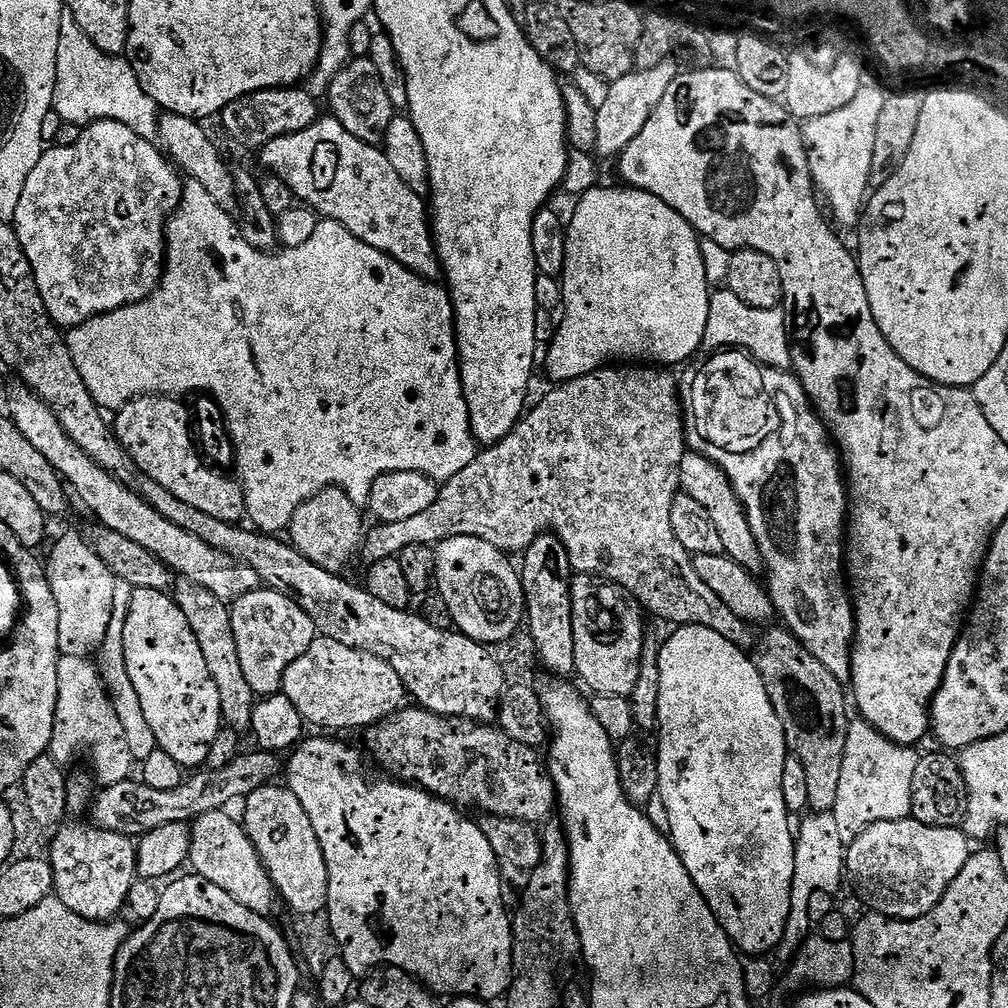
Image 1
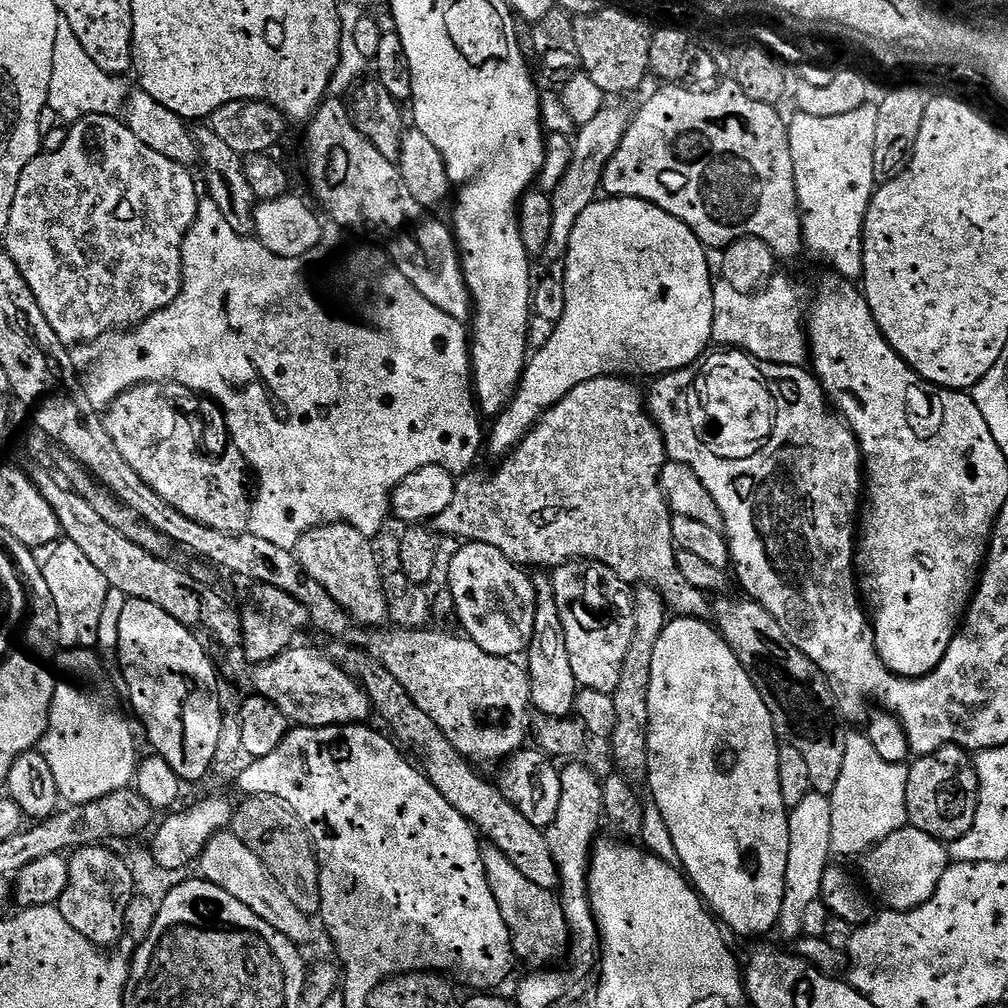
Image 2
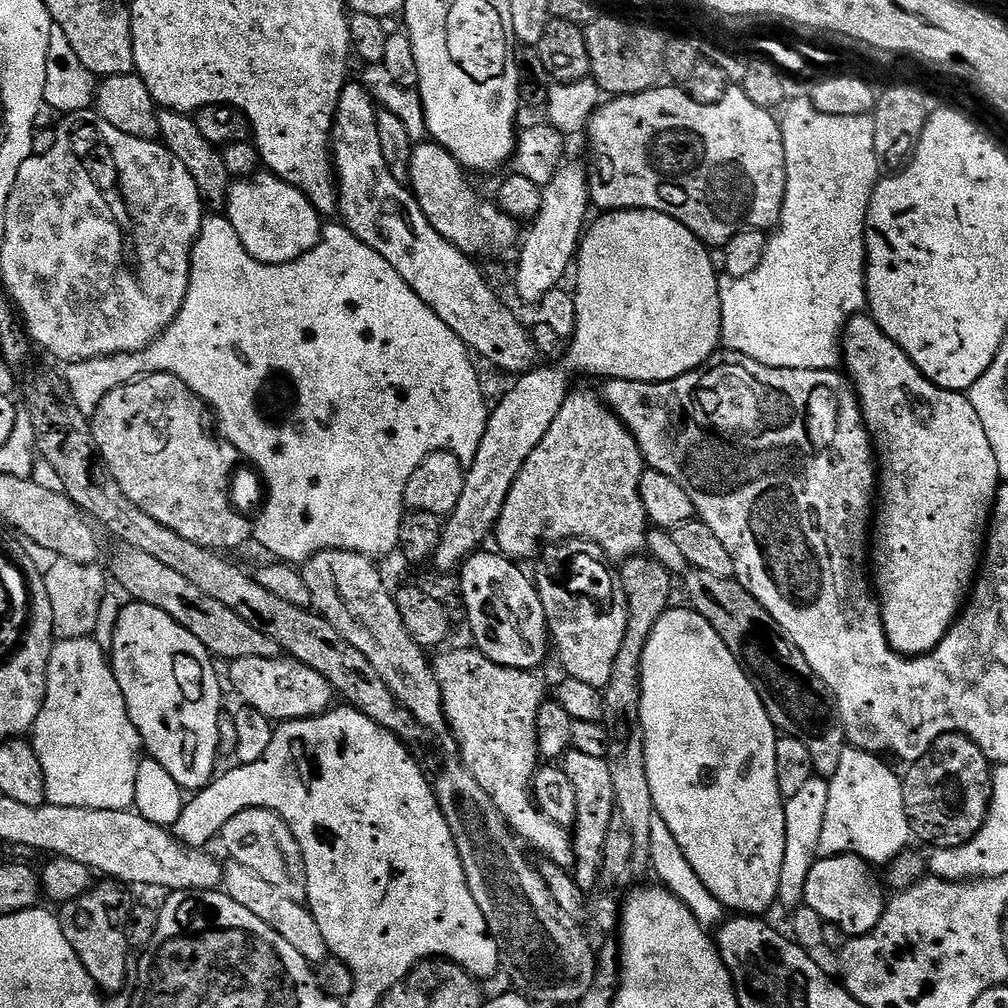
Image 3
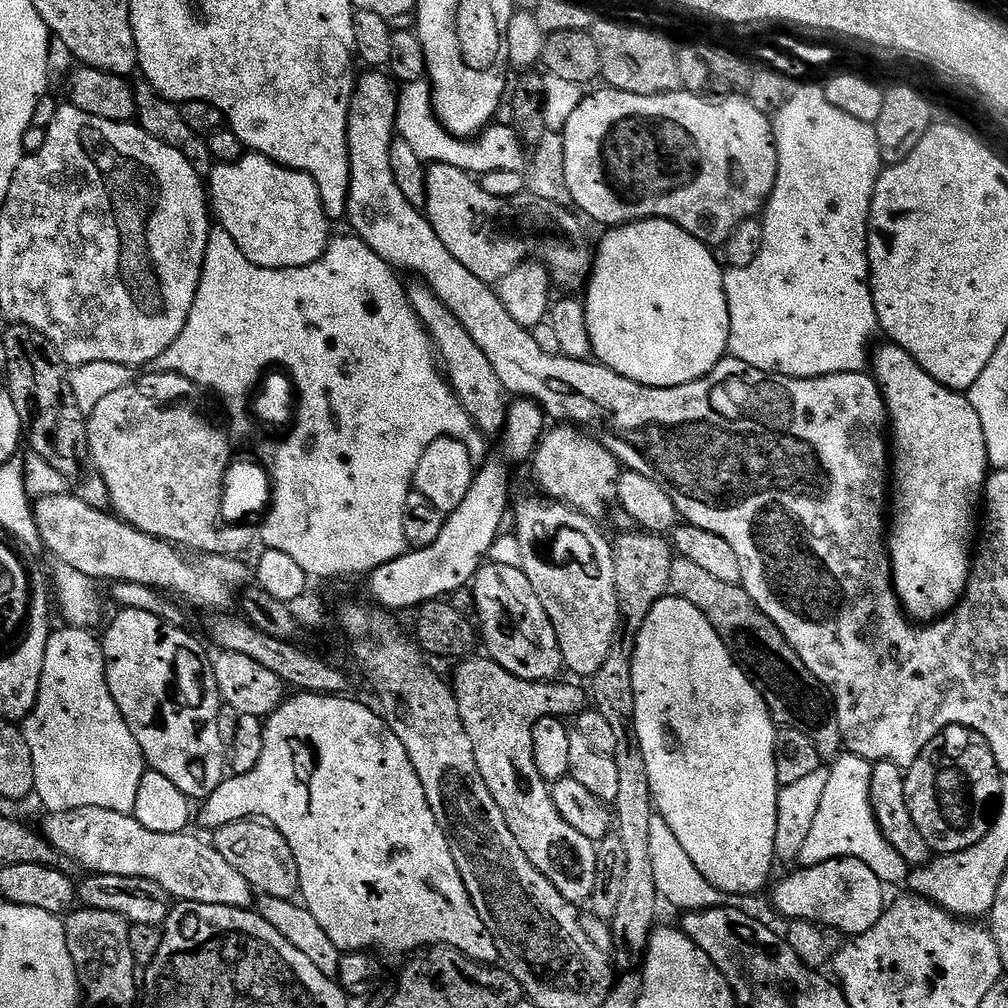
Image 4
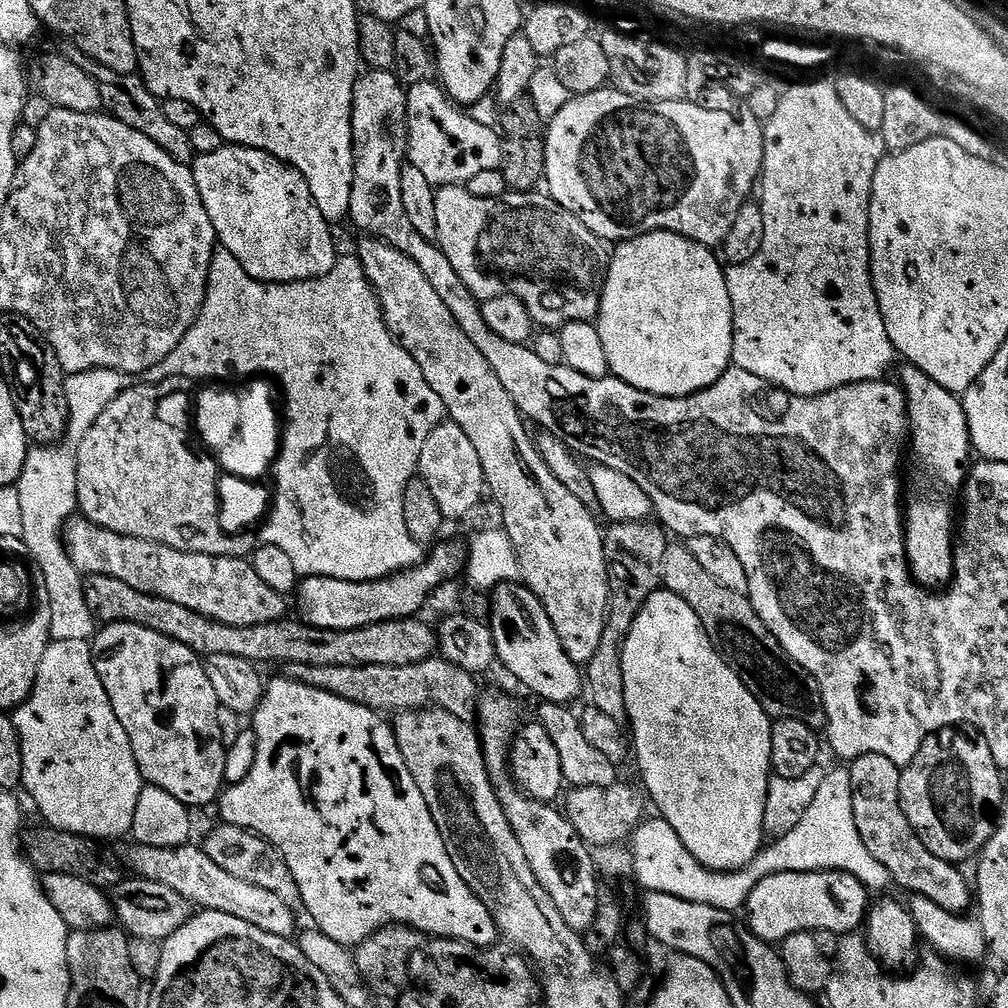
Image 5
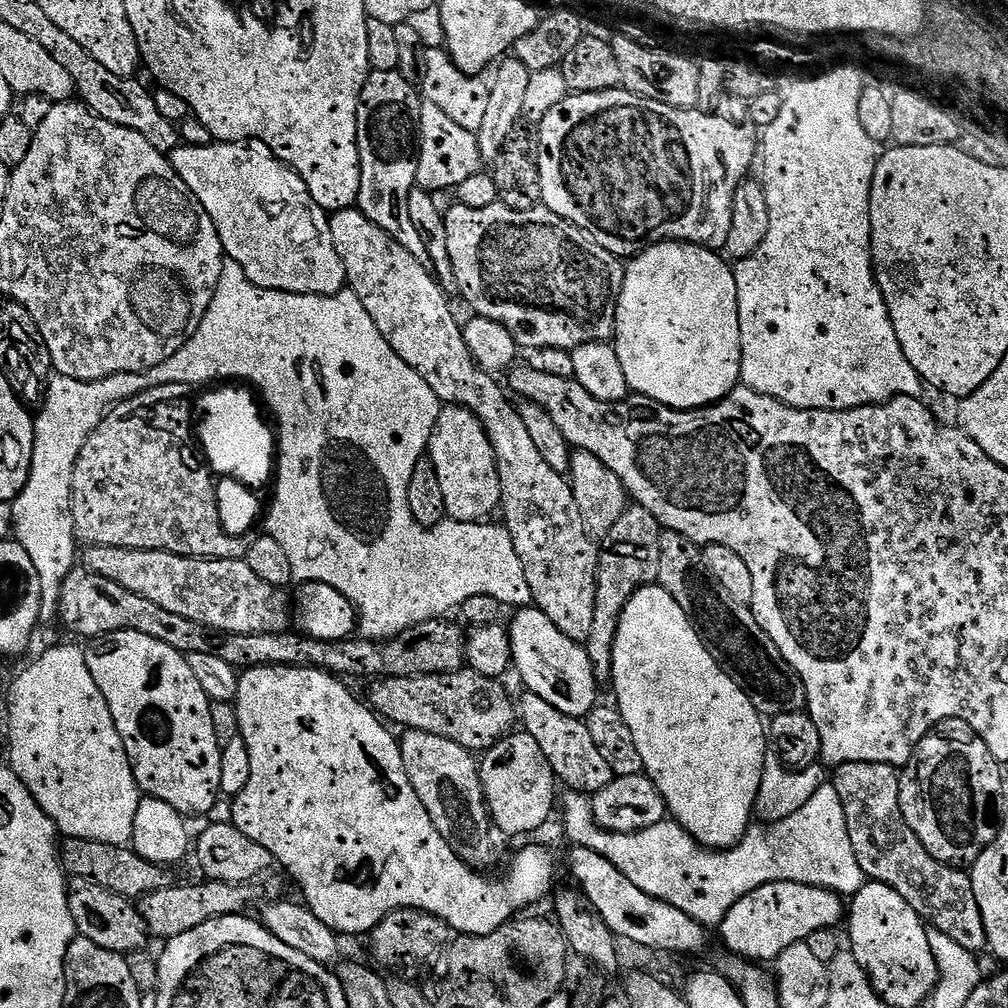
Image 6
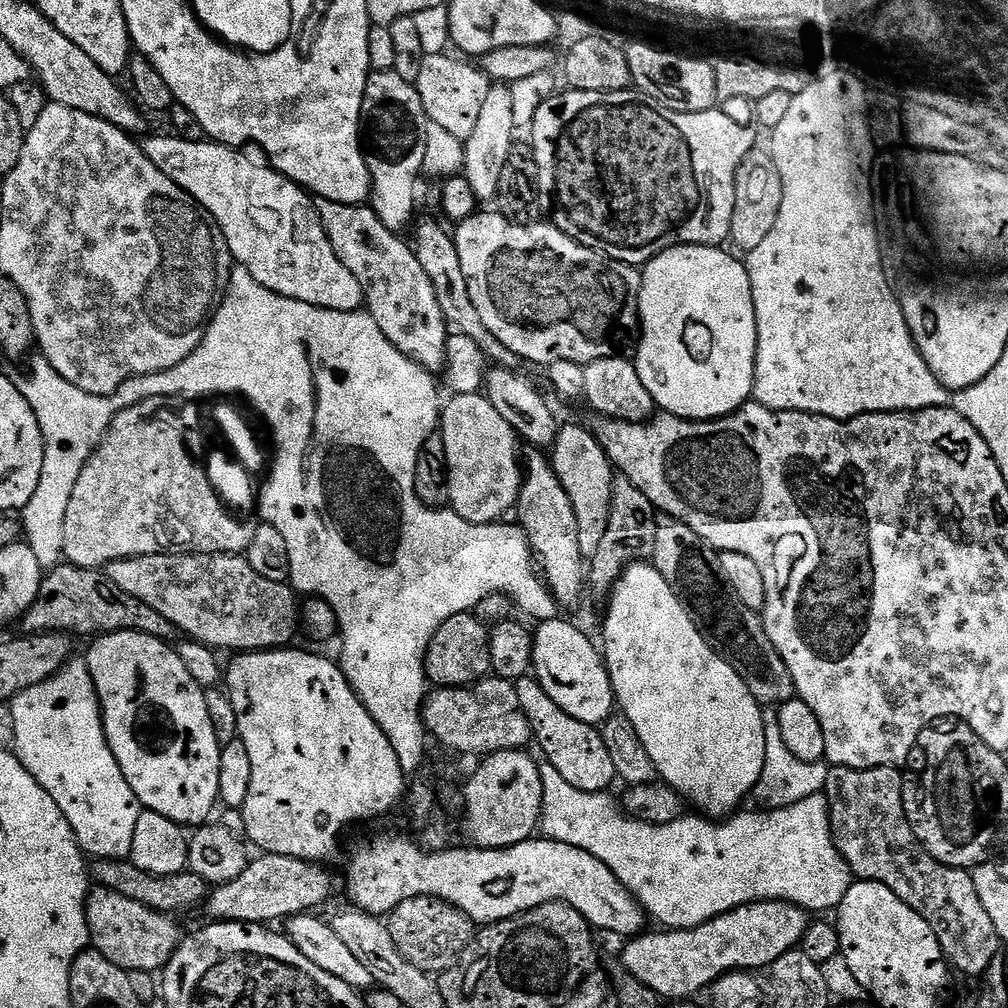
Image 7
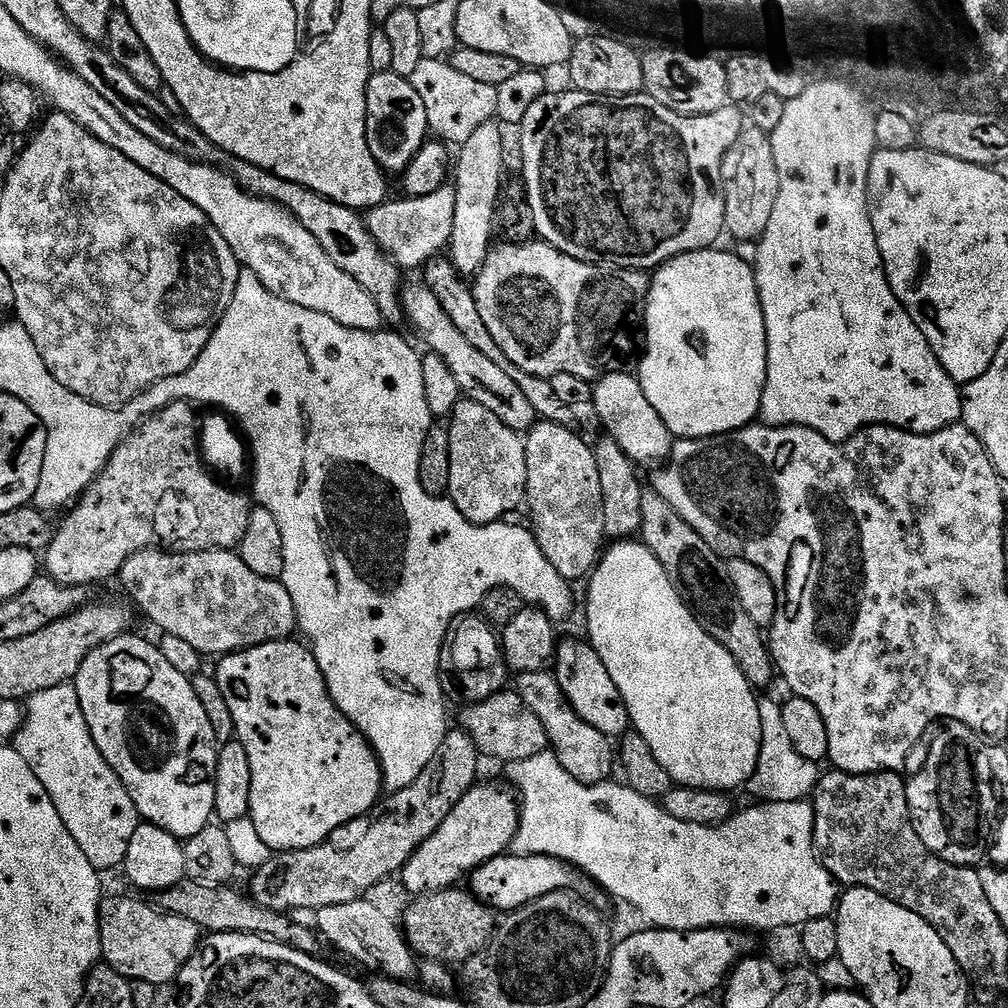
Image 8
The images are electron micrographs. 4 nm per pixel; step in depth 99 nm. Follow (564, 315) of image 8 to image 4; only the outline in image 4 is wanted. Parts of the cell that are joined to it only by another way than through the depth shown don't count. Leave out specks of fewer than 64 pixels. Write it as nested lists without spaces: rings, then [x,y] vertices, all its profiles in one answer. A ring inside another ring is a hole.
[[[445,164],[427,165],[424,189],[428,203],[426,215],[434,234],[442,238],[442,246],[474,278],[499,282],[519,264],[539,262],[547,268],[551,283],[565,288],[568,291],[565,293],[576,294],[587,285],[592,275],[594,248],[588,245],[588,236],[576,221],[575,211],[529,194],[513,200],[494,198],[494,194],[482,190],[479,179]]]

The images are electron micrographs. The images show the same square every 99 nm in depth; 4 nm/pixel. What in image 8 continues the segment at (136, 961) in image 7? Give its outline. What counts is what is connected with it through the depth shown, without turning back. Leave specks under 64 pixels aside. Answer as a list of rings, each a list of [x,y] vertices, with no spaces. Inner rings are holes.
[[[105,895],[100,901],[100,955],[107,967],[122,974],[129,982],[136,984],[150,982],[157,986],[171,985],[186,966],[186,962],[190,962],[190,958],[196,953],[201,936],[201,929],[196,928],[194,922],[161,912],[159,907],[153,905],[151,908],[140,900],[131,900],[128,896]]]

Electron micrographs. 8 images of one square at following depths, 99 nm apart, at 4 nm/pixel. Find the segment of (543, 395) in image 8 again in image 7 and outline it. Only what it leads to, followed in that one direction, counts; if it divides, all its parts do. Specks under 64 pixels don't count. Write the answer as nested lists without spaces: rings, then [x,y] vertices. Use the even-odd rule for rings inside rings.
[[[424,220],[418,224],[415,225],[417,228],[414,251],[418,262],[422,262],[422,270],[426,270],[426,278],[430,278],[430,286],[434,286],[438,306],[442,306],[444,321],[449,329],[473,340],[493,365],[515,369],[518,364],[516,357],[510,350],[506,350],[506,346],[502,346],[502,342],[498,342],[498,338],[494,338],[494,334],[490,334],[490,330],[486,330],[486,326],[482,326],[482,317],[474,307],[474,302],[470,302],[470,290],[466,286],[466,278],[462,278],[462,261],[458,259],[453,233],[449,229],[447,232],[436,220]]]

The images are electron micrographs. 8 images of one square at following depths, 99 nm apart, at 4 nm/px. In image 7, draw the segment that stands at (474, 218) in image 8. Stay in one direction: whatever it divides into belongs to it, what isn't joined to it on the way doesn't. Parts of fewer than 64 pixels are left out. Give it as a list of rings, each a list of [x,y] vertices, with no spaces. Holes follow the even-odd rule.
[[[492,86],[483,103],[482,114],[475,123],[474,132],[464,144],[464,167],[462,175],[470,182],[477,201],[495,201],[505,169],[506,158],[509,157],[514,145],[512,135],[517,135],[518,129],[514,124],[513,103],[511,102],[511,87]]]

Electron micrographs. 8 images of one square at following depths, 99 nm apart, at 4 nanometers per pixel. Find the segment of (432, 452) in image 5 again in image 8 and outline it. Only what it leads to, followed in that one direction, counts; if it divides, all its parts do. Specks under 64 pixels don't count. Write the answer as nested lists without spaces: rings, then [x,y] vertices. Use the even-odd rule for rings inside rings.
[[[462,398],[452,407],[450,423],[450,482],[447,495],[452,504],[471,524],[494,524],[503,521],[516,507],[523,505],[528,491],[524,436],[503,424],[501,418],[478,402]]]

